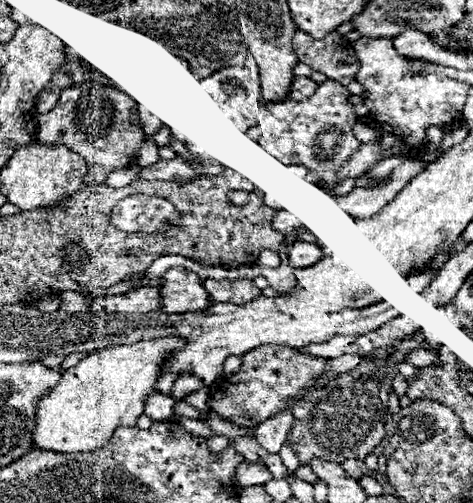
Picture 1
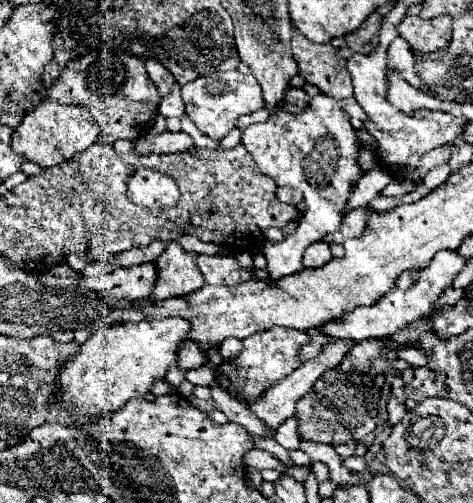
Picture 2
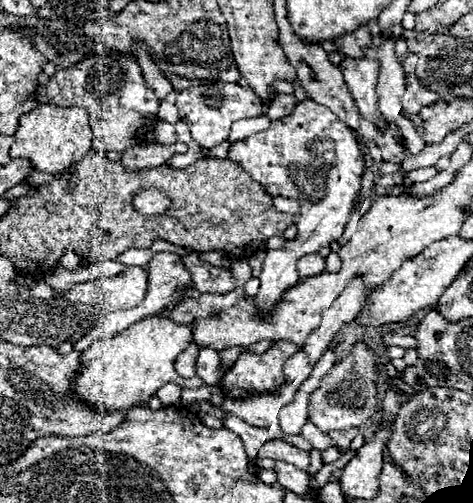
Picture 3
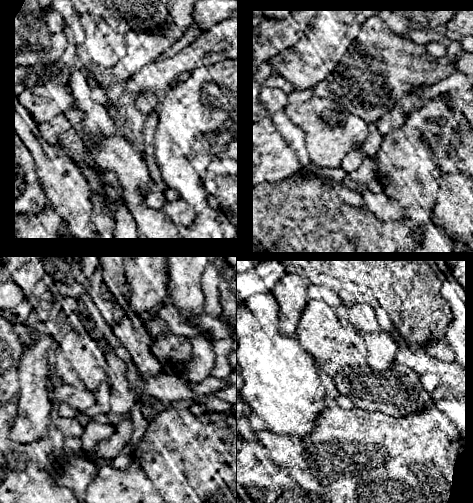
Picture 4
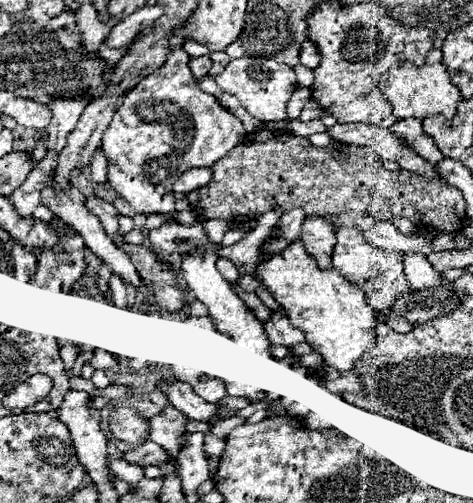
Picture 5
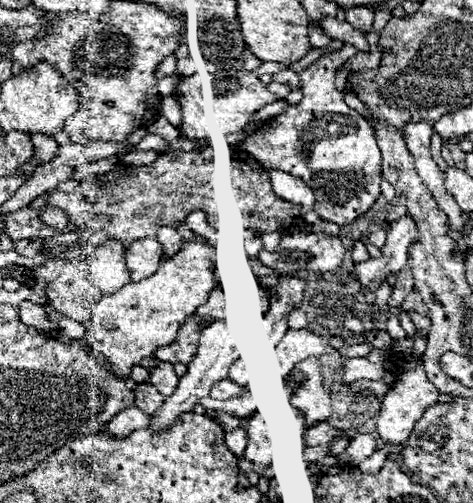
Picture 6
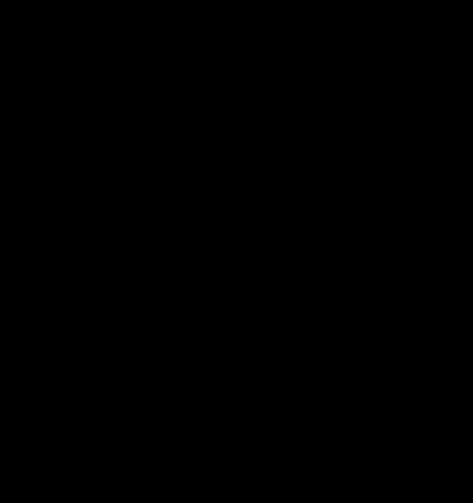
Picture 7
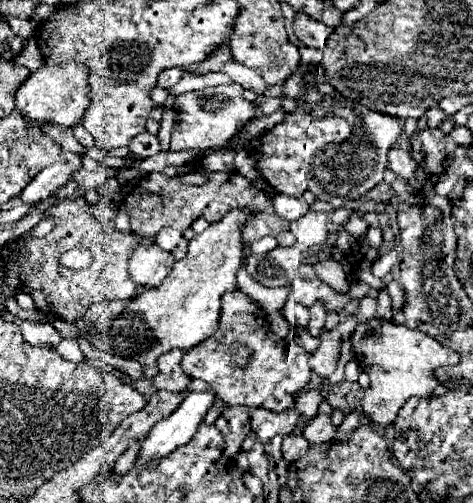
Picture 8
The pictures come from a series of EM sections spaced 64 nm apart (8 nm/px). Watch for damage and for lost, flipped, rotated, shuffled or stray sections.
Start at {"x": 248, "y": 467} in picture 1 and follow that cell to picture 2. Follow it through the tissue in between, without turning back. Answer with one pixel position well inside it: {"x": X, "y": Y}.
{"x": 256, "y": 459}

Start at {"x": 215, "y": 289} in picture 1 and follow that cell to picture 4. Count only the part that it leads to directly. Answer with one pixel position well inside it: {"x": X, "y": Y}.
{"x": 263, "y": 277}

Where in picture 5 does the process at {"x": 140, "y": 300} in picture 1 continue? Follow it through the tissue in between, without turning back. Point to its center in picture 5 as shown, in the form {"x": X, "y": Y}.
{"x": 381, "y": 276}

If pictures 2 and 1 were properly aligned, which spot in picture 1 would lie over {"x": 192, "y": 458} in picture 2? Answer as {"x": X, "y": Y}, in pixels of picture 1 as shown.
{"x": 186, "y": 483}

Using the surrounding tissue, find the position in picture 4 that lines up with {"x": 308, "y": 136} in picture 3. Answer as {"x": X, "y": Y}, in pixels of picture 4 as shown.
{"x": 230, "y": 93}

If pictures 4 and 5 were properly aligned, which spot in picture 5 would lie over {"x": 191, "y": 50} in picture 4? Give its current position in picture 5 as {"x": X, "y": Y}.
{"x": 113, "y": 85}

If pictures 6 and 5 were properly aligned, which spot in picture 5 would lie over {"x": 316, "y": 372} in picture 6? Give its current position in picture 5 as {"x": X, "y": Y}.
{"x": 168, "y": 393}

